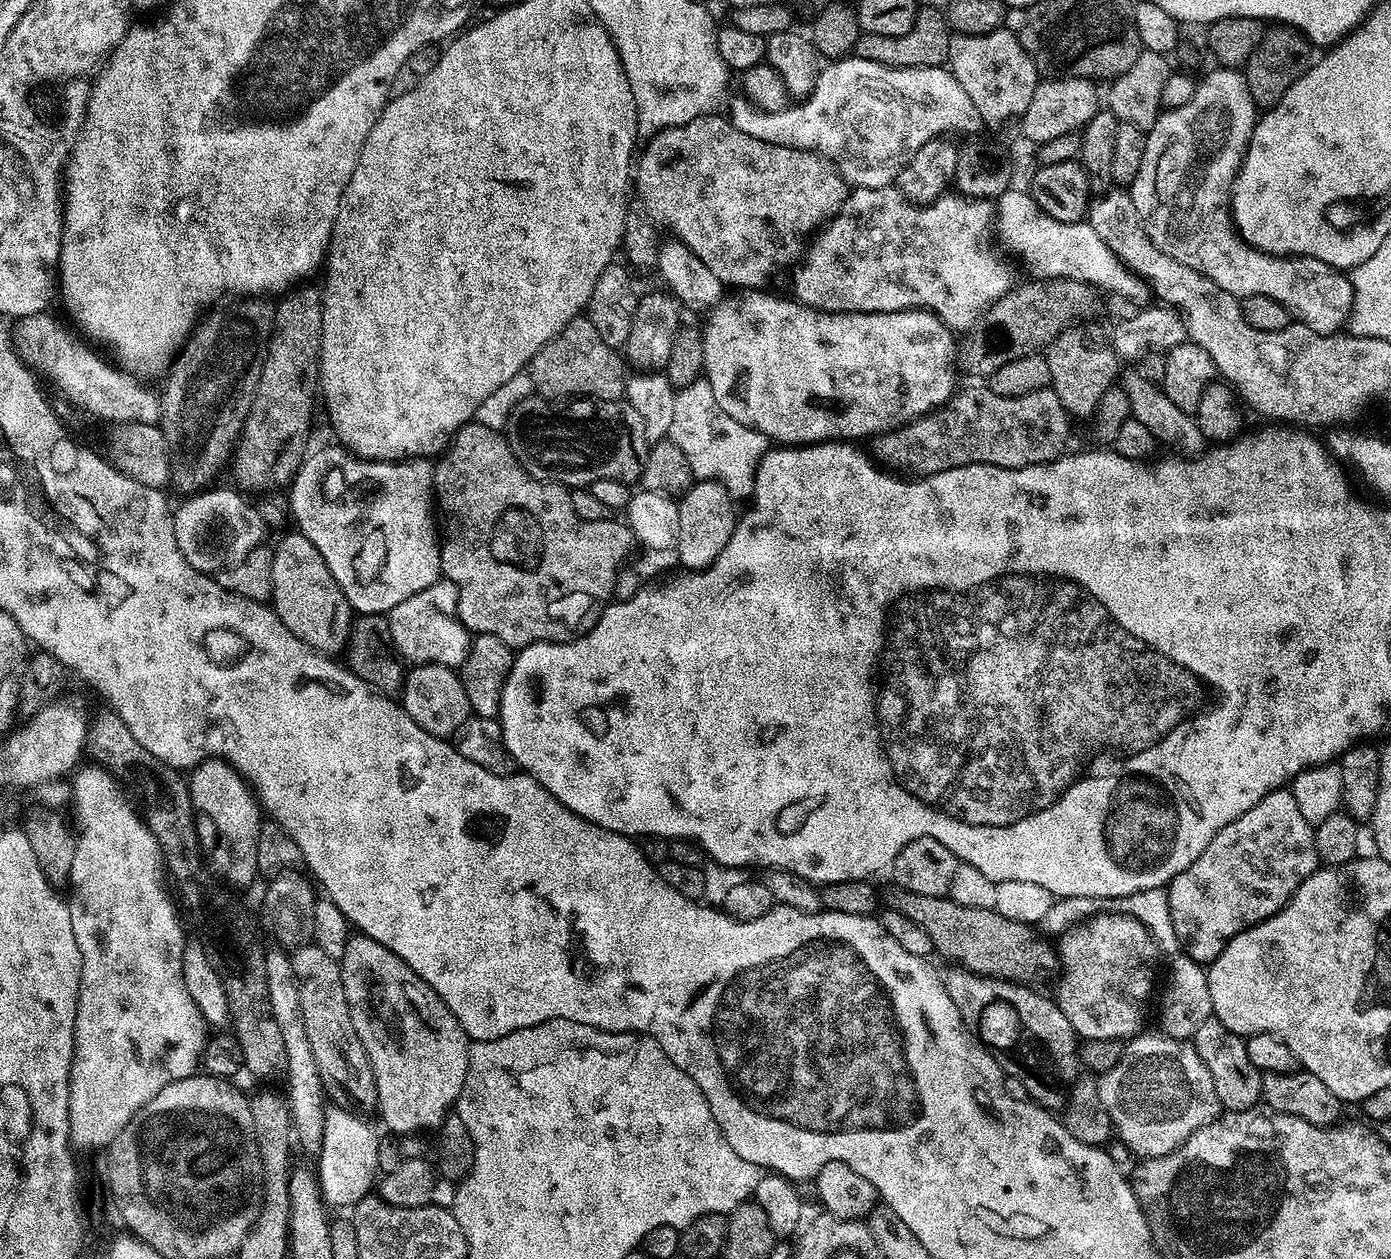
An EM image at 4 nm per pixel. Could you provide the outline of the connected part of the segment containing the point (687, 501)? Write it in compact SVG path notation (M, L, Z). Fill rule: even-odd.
M696 480L692 487L679 497L678 538L675 555L680 555L681 569L703 570L709 568L722 554L726 542L730 542L730 534L734 534L738 512L732 509L733 497L716 480Z

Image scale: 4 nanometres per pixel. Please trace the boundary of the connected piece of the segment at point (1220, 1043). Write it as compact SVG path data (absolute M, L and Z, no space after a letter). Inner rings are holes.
M1209 1018L1198 1026L1190 1043L1196 1049L1198 1058L1206 1062L1210 1078L1214 1078L1214 1094L1221 1109L1241 1112L1247 1108L1257 1107L1261 1103L1264 1091L1262 1073L1254 1066L1254 1062L1250 1062L1250 1054L1246 1054L1245 1037L1226 1030L1226 1026L1222 1026L1220 1020Z

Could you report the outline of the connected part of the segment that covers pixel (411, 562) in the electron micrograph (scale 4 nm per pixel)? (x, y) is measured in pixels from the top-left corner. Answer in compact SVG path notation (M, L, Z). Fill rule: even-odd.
M313 451L305 455L304 463L292 479L290 493L292 492L292 516L296 519L295 526L298 532L304 535L318 548L318 552L325 559L330 574L337 580L339 586L345 592L353 609L360 614L387 614L398 602L404 602L418 590L429 588L441 579L440 570L440 546L442 543L441 533L438 531L438 520L432 517L434 512L434 468L427 459L413 458L403 462L373 462L363 458L347 458L348 460L328 460L324 452Z

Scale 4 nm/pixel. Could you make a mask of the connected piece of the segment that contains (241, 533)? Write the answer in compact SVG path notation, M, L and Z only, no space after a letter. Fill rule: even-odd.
M215 488L189 495L185 499L188 501L180 509L175 509L172 518L176 549L194 570L209 574L219 574L238 566L238 562L265 543L263 514L254 505L247 504L239 491Z

